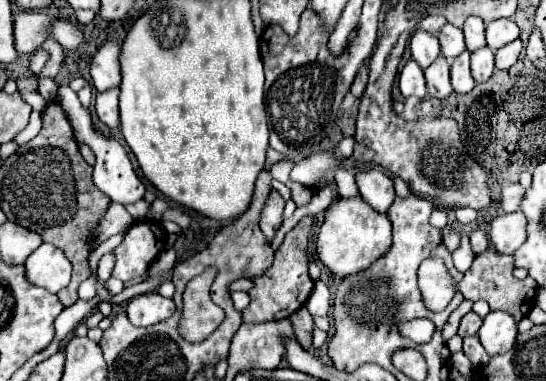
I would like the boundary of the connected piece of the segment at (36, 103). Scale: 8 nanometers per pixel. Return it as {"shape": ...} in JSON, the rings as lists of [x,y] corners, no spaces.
{"shape":[[[24,90],[20,94],[26,98],[26,102],[30,104],[33,110],[44,110],[48,104],[48,101],[42,98],[40,94],[30,94],[30,92],[24,92]]]}

